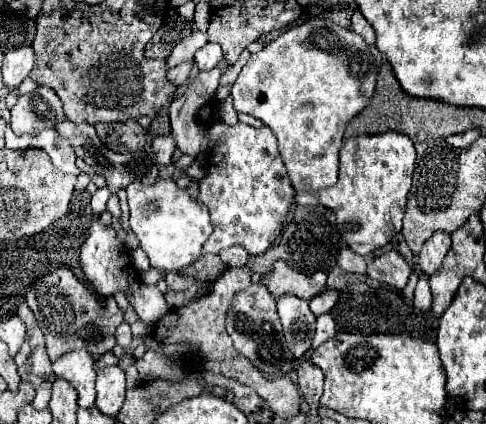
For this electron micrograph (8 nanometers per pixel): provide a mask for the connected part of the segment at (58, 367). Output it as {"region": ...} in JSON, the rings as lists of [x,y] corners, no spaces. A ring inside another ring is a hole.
{"region":[[[76,349],[62,355],[58,361],[52,363],[52,369],[58,377],[72,383],[72,387],[78,391],[78,407],[94,405],[96,369],[94,369],[94,357],[86,349]]]}

